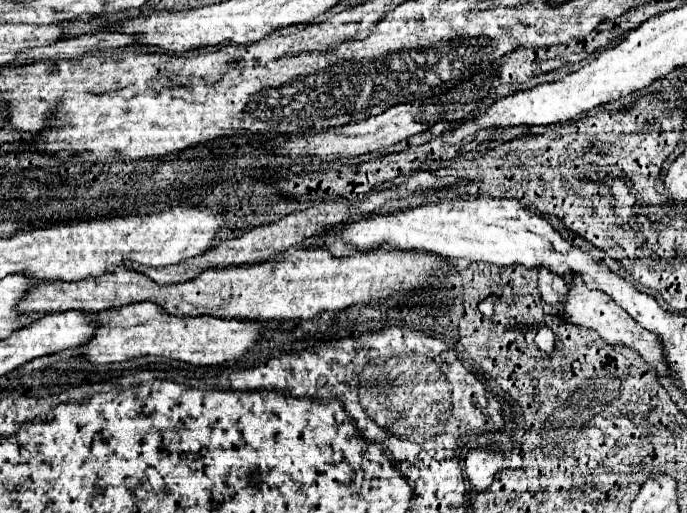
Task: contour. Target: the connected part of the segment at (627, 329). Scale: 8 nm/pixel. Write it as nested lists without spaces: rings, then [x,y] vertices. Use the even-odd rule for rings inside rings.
[[[579,274],[573,276],[571,288],[569,288],[569,296],[565,302],[565,310],[563,310],[563,318],[571,324],[583,326],[583,328],[591,328],[595,332],[601,334],[601,338],[609,344],[625,344],[629,348],[633,348],[635,352],[639,352],[643,356],[643,360],[657,370],[659,374],[669,376],[669,364],[663,358],[663,346],[659,342],[659,338],[655,334],[651,334],[649,330],[641,328],[639,324],[635,324],[607,294],[603,294],[601,290],[585,290],[585,284],[581,282]]]

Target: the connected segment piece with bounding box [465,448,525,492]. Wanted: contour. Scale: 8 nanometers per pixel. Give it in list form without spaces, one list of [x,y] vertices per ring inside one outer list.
[[[471,450],[465,458],[465,472],[471,486],[477,492],[489,490],[497,472],[505,468],[521,468],[525,470],[523,458],[509,450]]]

